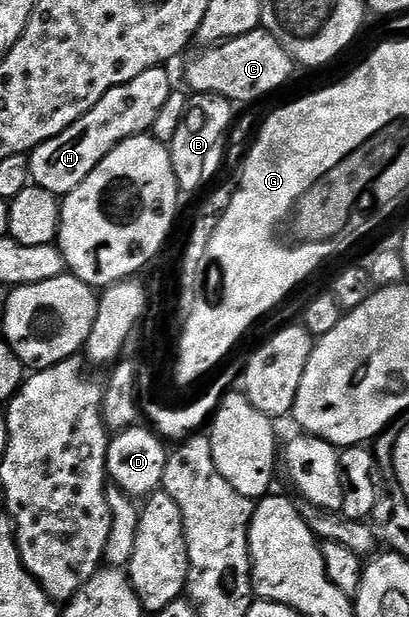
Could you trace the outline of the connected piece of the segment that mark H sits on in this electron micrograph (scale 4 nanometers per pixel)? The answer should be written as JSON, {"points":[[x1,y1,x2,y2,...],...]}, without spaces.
{"points":[[165,67,148,69,143,71,143,75,135,75,131,83,123,83,107,91,107,95,103,95,103,99,99,99,91,111,71,123,71,127,37,146,28,154,30,182,43,187,43,191,58,195,75,191,75,187,79,187,79,183,83,183,83,179,87,179,87,175,99,167,101,160,120,141,148,134,152,130,149,128,158,123,160,111,175,89,175,85,169,82,167,70]]}

